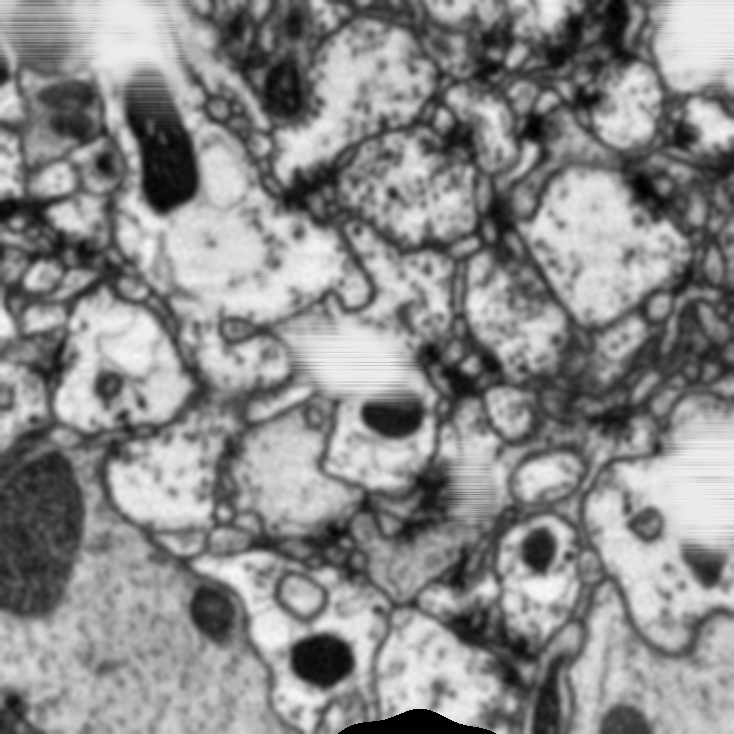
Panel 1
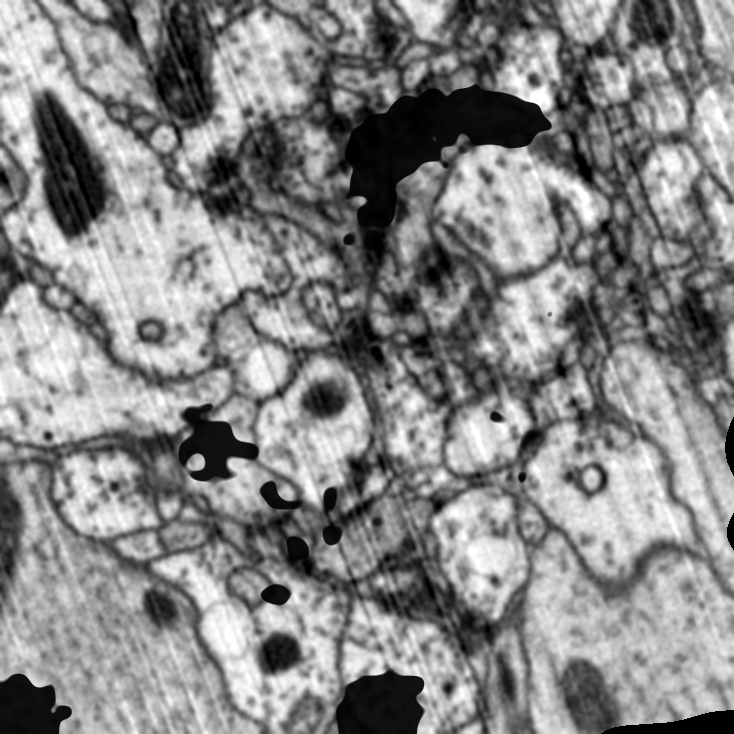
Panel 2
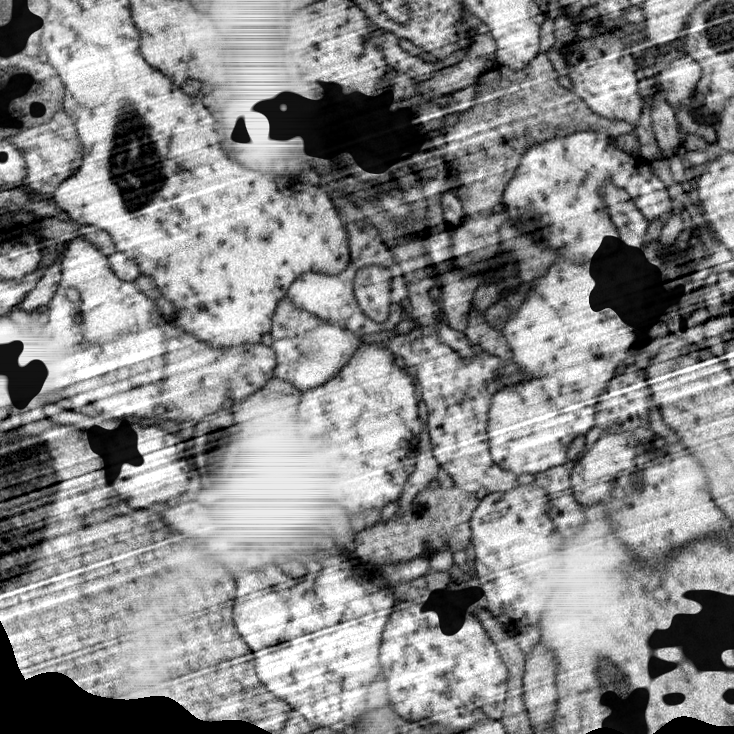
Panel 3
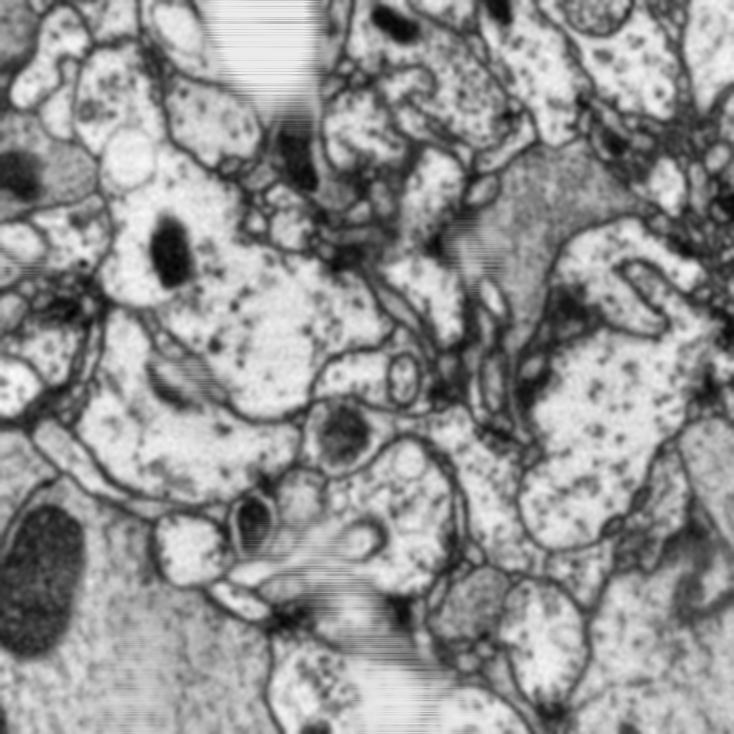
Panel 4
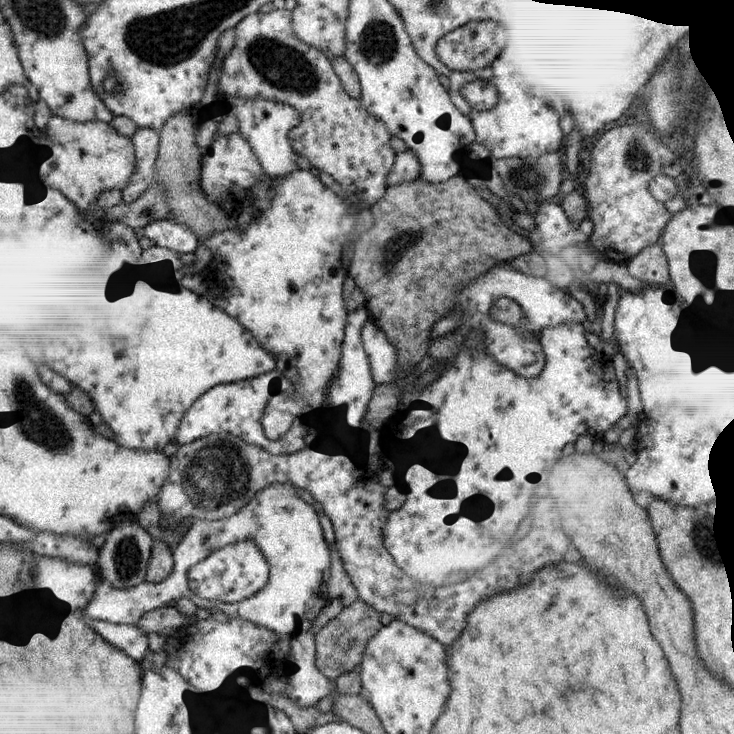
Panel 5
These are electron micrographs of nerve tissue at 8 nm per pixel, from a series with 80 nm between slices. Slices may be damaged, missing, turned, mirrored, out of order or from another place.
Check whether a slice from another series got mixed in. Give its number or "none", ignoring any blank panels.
none

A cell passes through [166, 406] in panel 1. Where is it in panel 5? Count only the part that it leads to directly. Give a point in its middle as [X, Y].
[29, 456]

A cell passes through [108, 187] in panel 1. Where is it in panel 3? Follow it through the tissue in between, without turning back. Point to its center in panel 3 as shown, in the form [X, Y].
[52, 153]

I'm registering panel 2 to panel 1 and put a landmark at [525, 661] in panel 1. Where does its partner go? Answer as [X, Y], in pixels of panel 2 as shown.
[481, 631]

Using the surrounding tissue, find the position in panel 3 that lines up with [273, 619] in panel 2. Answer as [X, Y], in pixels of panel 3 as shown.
[312, 604]

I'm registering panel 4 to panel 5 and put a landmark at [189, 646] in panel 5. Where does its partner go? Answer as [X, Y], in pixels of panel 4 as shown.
[318, 608]

